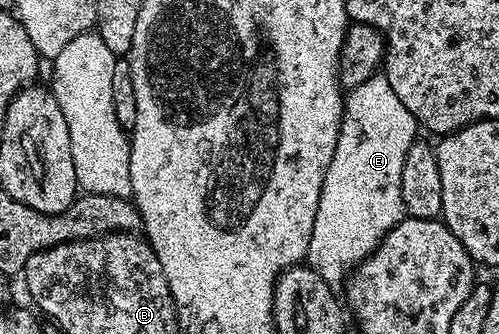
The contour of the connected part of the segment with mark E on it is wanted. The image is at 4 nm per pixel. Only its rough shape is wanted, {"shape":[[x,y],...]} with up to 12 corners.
{"shape":[[387,76],[347,93],[306,257],[343,285],[405,219],[416,120]]}

